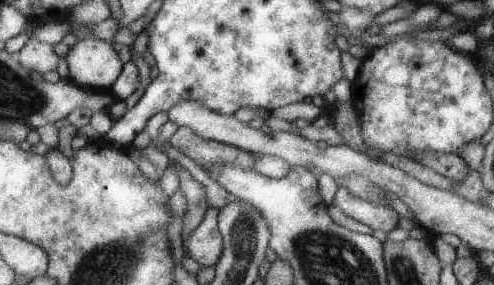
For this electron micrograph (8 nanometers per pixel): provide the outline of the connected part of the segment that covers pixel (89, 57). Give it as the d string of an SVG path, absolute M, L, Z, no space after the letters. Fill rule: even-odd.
M94 37L78 40L74 46L69 48L68 54L63 58L68 66L69 79L84 90L108 91L123 68L119 52L114 49L113 44L110 41Z

